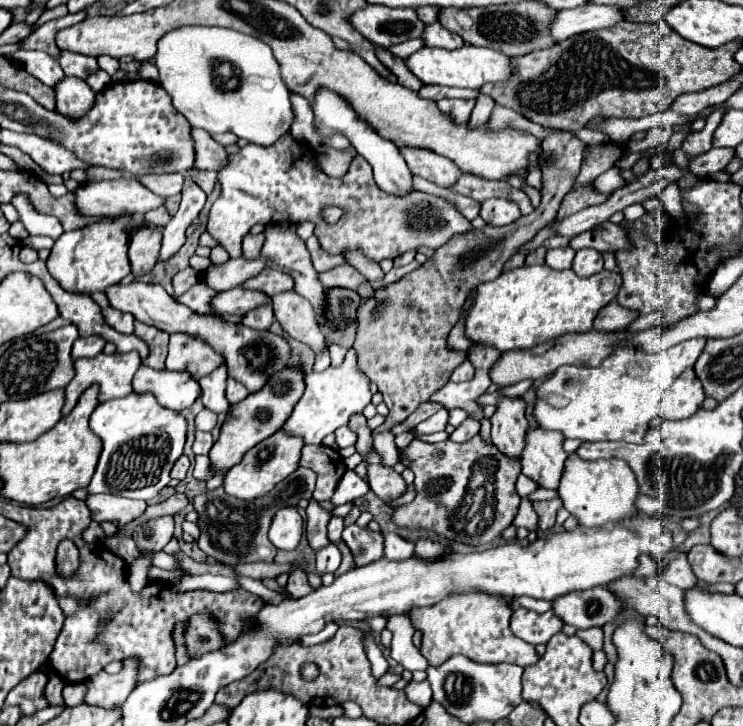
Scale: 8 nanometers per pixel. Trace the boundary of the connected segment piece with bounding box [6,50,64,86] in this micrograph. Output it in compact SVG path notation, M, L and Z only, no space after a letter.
M16 50L14 54L6 56L10 60L14 60L20 66L26 66L28 70L32 70L32 76L36 76L40 82L54 86L58 80L64 78L64 72L60 68L60 64L56 62L56 58L52 58L46 52L36 52L36 50Z

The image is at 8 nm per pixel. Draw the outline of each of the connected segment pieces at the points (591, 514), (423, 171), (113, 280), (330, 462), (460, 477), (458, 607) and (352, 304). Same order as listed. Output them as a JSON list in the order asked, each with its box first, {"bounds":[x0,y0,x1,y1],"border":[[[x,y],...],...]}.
[{"bounds":[560,454,640,526],"border":[[[576,454],[568,456],[560,480],[560,498],[564,508],[576,516],[580,526],[604,526],[608,522],[638,516],[636,498],[640,494],[634,470],[624,460],[580,460]]]},{"bounds":[400,146,462,186],"border":[[[404,146],[400,152],[412,174],[432,180],[438,186],[450,186],[454,184],[454,180],[458,180],[458,174],[462,174],[450,158],[444,158],[432,150]]]},{"bounds":[46,216,134,294],"border":[[[122,216],[122,218],[112,218],[112,220],[84,226],[82,230],[64,232],[52,246],[52,252],[46,262],[50,276],[66,292],[92,294],[98,290],[108,290],[130,272],[128,238],[132,228],[134,228],[132,216]]]},{"bounds":[300,444,346,500],"border":[[[324,444],[304,446],[300,466],[314,468],[314,472],[318,474],[318,482],[314,490],[316,500],[330,500],[340,478],[346,472],[346,464],[342,456],[334,448],[328,448]]]},{"bounds":[392,434,522,546],"border":[[[476,434],[474,438],[470,438],[464,444],[458,444],[452,440],[436,442],[436,444],[428,444],[424,440],[414,440],[408,448],[400,450],[400,458],[404,458],[404,456],[412,460],[410,468],[416,474],[416,478],[414,478],[416,498],[410,504],[394,510],[392,522],[396,526],[408,528],[408,530],[428,530],[428,532],[436,532],[438,536],[444,536],[448,540],[480,546],[480,544],[490,544],[494,538],[498,538],[502,534],[502,530],[508,528],[512,524],[512,520],[516,518],[518,506],[522,500],[520,494],[516,492],[516,478],[522,472],[520,458],[502,456],[502,452],[498,452],[498,448],[494,444],[484,442],[484,438],[480,434]]]},{"bounds":[410,594,540,668],"border":[[[480,594],[448,596],[436,606],[410,610],[410,620],[414,628],[424,632],[420,650],[430,664],[442,664],[442,660],[450,658],[452,654],[462,654],[474,662],[484,662],[484,664],[508,662],[528,668],[540,660],[540,654],[536,652],[534,644],[528,644],[510,632],[510,616],[512,610],[506,598],[480,596]]]},{"bounds":[320,288,362,330],"border":[[[328,288],[326,312],[320,318],[320,326],[326,330],[346,330],[350,322],[356,322],[356,312],[362,306],[362,296],[350,288]]]}]

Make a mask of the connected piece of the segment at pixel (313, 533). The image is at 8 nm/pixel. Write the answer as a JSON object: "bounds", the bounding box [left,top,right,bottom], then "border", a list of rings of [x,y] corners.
{"bounds":[306,498,330,550],"border":[[[314,498],[310,500],[308,508],[306,508],[306,534],[308,534],[308,542],[314,550],[326,546],[330,540],[326,536],[326,524],[330,520],[330,512],[324,510]]]}

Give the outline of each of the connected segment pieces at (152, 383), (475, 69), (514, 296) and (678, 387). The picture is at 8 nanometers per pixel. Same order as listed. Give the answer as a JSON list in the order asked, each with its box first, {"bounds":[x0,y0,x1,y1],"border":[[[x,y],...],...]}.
[{"bounds":[132,366,200,412],"border":[[[140,366],[132,388],[136,394],[152,394],[156,396],[156,402],[164,408],[170,408],[174,412],[182,412],[184,408],[190,408],[194,400],[200,396],[200,386],[194,382],[192,376],[186,376],[182,372],[168,372],[168,370],[152,370]]]},{"bounds":[406,44,514,88],"border":[[[464,44],[458,50],[442,50],[442,48],[420,48],[406,60],[408,68],[422,80],[422,84],[440,84],[440,86],[456,86],[456,88],[482,88],[488,82],[504,82],[512,76],[514,66],[512,58],[504,56],[492,48],[480,48],[472,44]]]},{"bounds":[466,264,620,352],"border":[[[546,264],[520,266],[478,286],[476,304],[466,320],[466,334],[474,342],[506,352],[528,350],[572,332],[590,332],[600,308],[610,304],[620,288],[620,272],[602,270],[588,278],[580,278],[572,268],[554,270]]]},{"bounds":[660,368,704,420],"border":[[[686,368],[674,384],[664,392],[660,402],[660,418],[680,420],[692,416],[704,402],[702,384],[694,372],[694,368]]]}]

